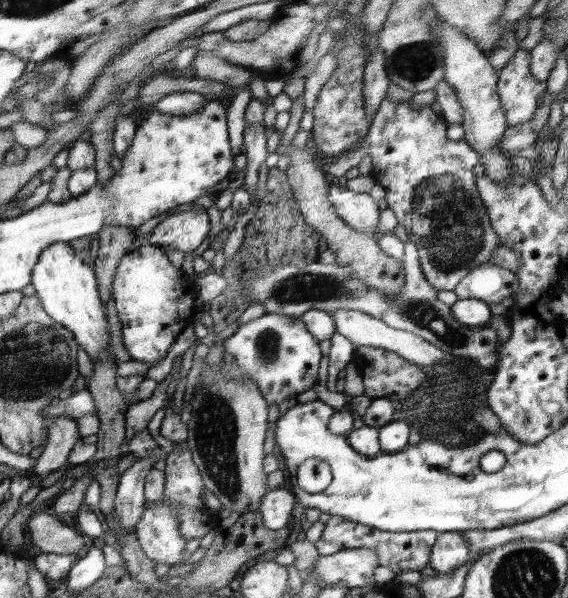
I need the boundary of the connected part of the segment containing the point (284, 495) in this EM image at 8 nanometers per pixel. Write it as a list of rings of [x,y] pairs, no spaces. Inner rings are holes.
[[[281,488],[269,490],[261,501],[258,510],[262,516],[263,524],[270,529],[285,528],[292,520],[292,508],[296,504],[292,491]]]

